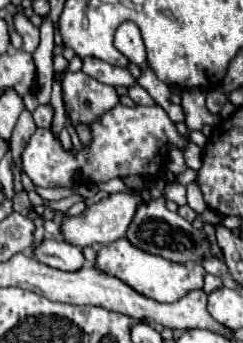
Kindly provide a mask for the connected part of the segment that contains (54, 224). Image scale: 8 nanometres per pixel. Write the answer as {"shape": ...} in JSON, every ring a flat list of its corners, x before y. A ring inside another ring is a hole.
{"shape":[[55,211,55,216,53,220,48,220,44,222,44,228,46,229,46,232,53,235,56,239,61,240,63,239,63,236,61,234,60,226,61,226,61,213,60,216,58,216,60,212]]}

